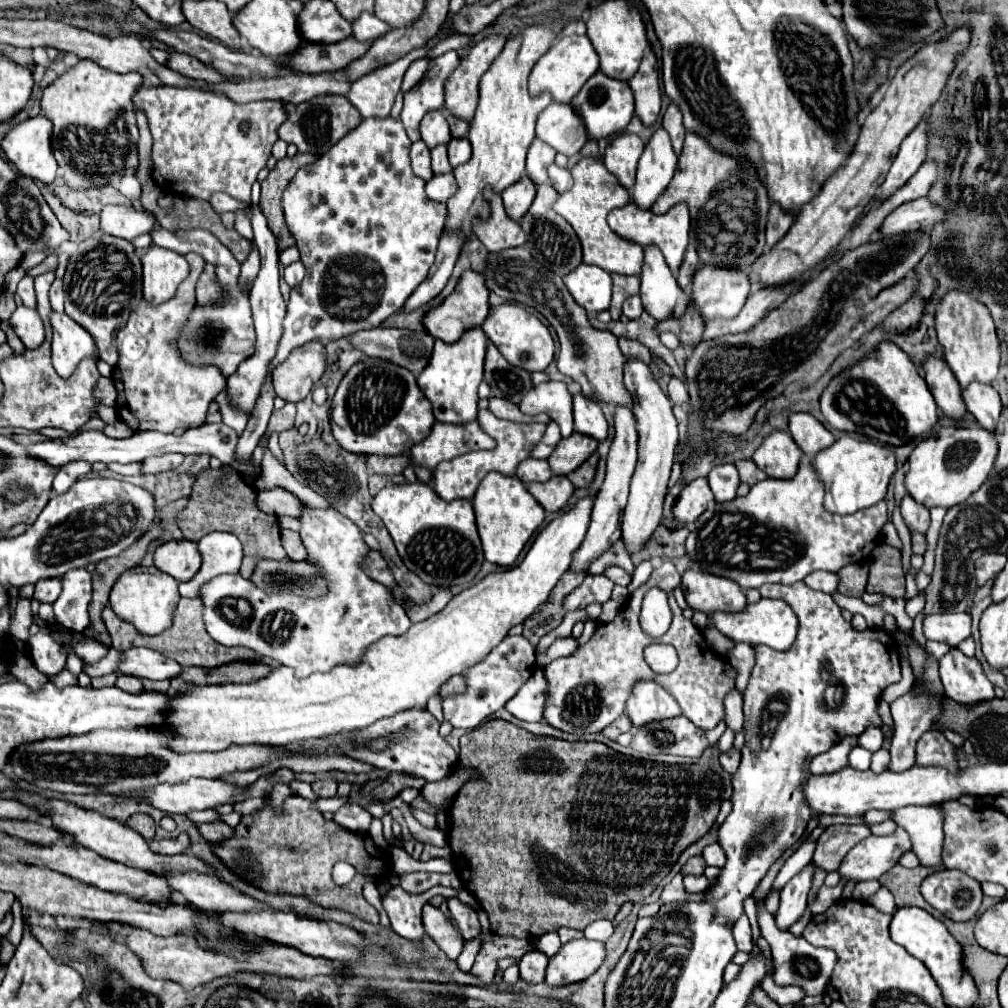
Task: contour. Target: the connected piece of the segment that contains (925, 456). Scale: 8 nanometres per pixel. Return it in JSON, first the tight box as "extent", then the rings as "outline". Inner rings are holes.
{"extent":[904,425,998,509],"outline":[[[968,425],[966,429],[944,429],[938,437],[928,437],[916,445],[908,459],[908,471],[904,485],[912,499],[928,509],[932,507],[954,507],[966,501],[986,481],[994,467],[998,445],[994,433],[980,425]],[[972,427],[972,429],[968,429]]]}

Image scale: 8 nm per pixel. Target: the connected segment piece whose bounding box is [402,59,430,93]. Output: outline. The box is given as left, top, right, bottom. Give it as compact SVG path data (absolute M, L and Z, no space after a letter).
M416 59L416 61L408 67L408 71L406 71L406 75L404 75L404 83L402 83L402 93L410 91L410 89L424 77L424 73L426 73L426 69L428 69L428 63L430 63L430 59Z

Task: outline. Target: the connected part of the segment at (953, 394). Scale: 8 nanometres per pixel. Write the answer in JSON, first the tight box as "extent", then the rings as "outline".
{"extent":[922,357,968,421],"outline":[[[930,357],[924,361],[922,371],[924,371],[924,379],[926,379],[940,411],[946,417],[960,421],[968,413],[968,409],[966,409],[966,403],[962,397],[962,389],[956,383],[956,377],[952,375],[948,363],[944,363],[942,359]]]}

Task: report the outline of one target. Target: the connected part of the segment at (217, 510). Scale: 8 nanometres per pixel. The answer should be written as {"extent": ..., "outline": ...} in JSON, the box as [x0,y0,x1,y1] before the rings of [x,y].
{"extent":[178,469,290,577],"outline":[[[206,469],[198,475],[186,509],[178,515],[178,527],[190,541],[202,539],[208,531],[230,531],[244,547],[244,577],[250,577],[260,559],[290,561],[280,543],[280,525],[276,515],[268,515],[256,507],[256,489],[250,487],[236,471]]]}

